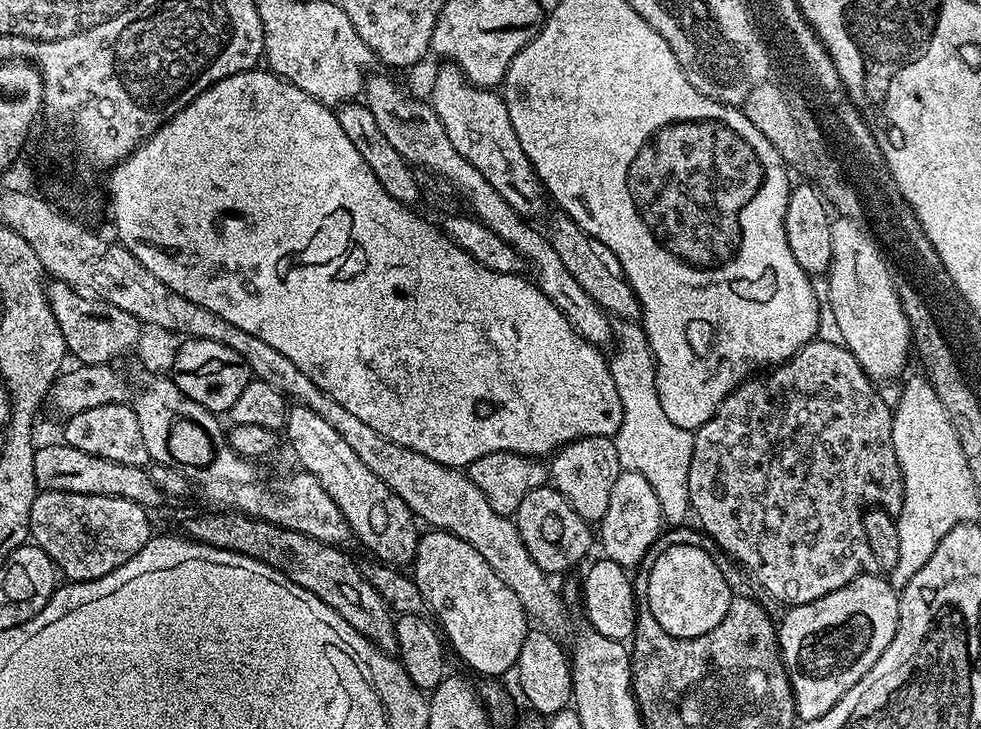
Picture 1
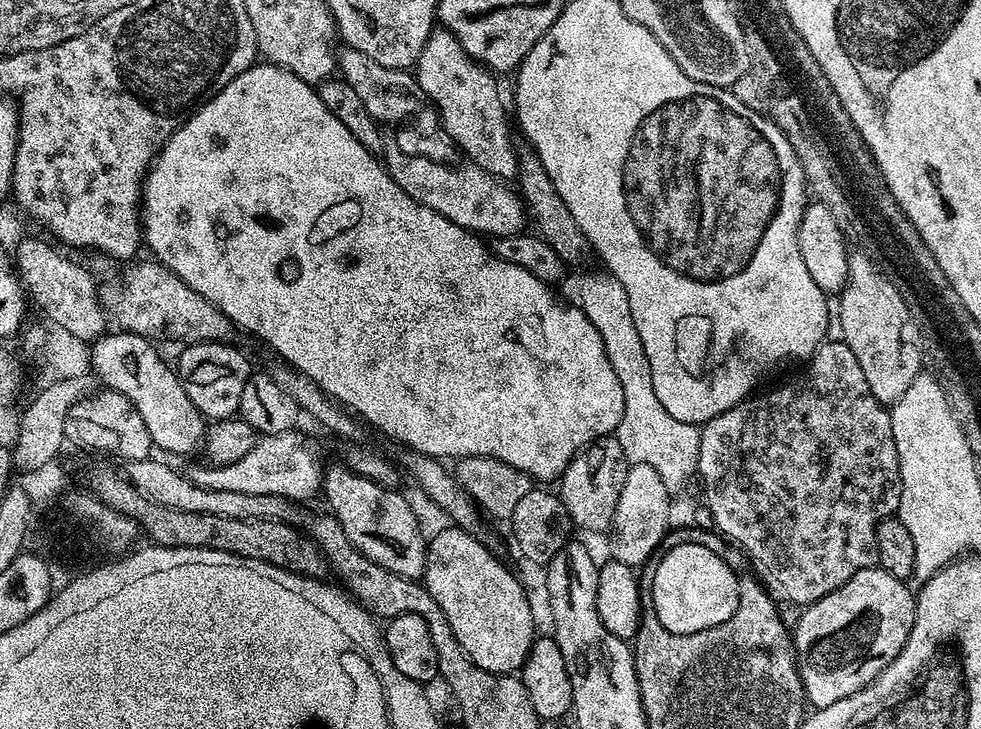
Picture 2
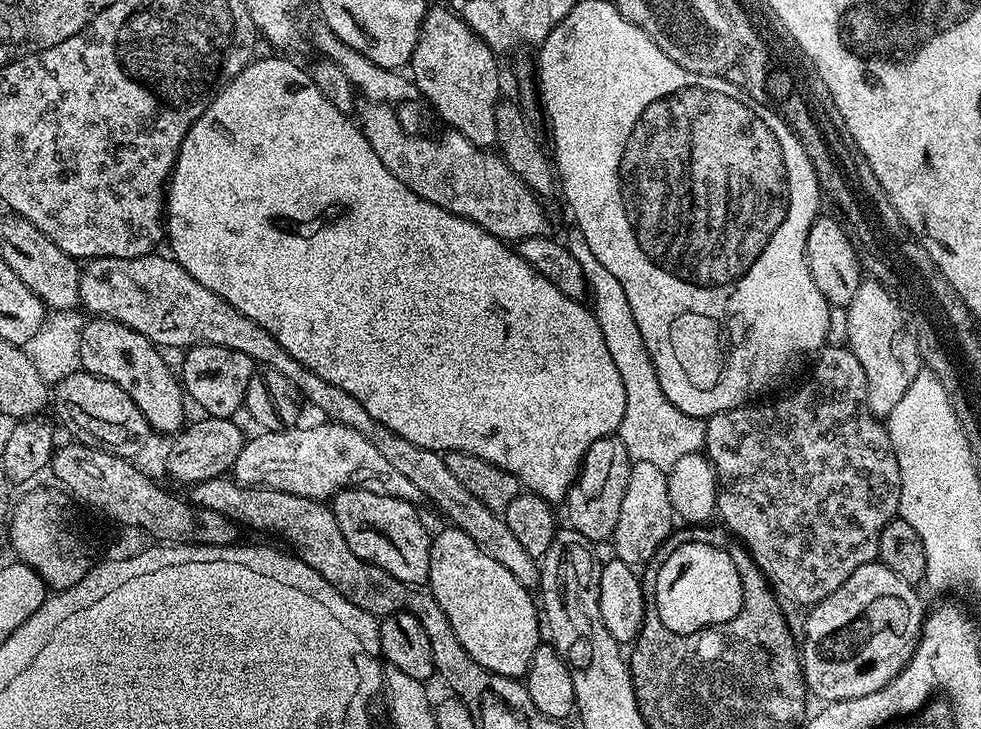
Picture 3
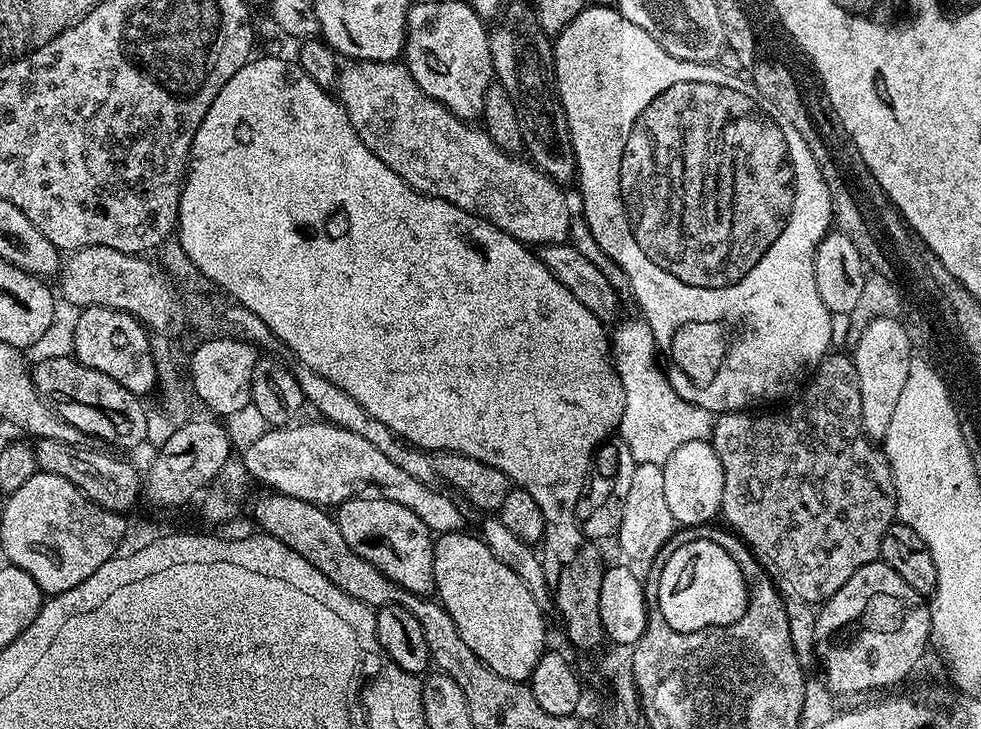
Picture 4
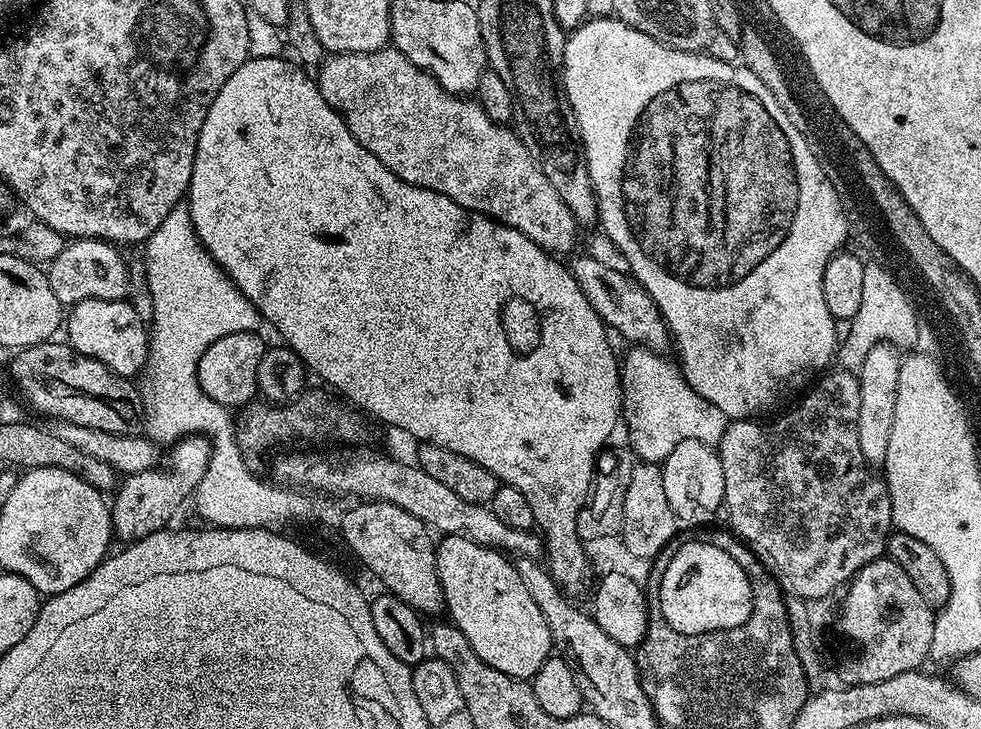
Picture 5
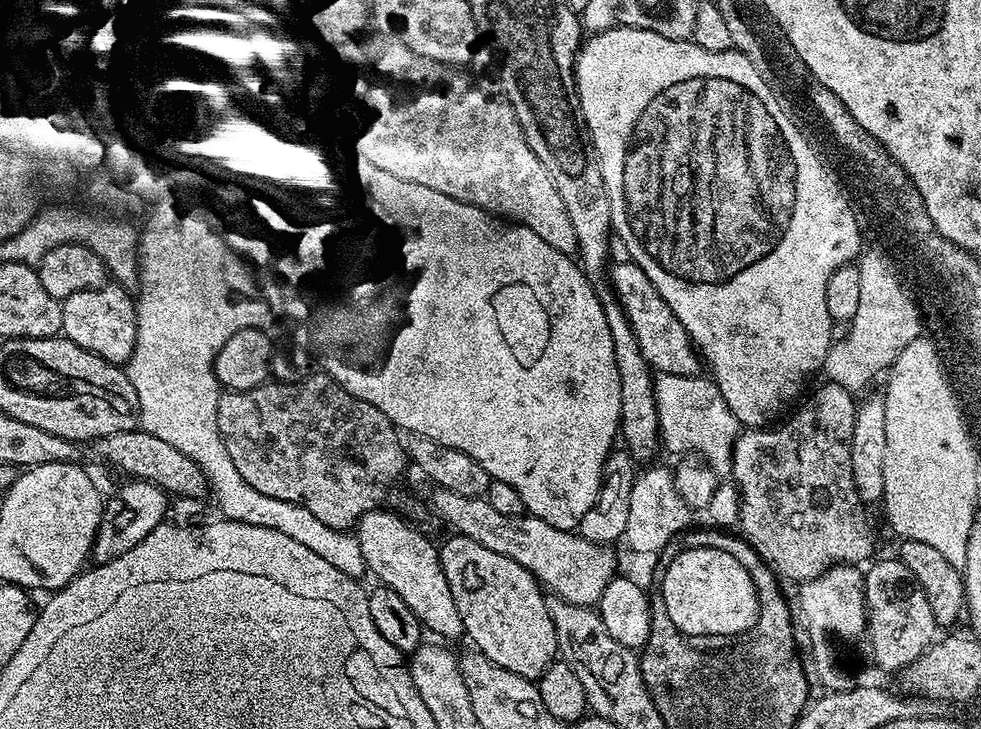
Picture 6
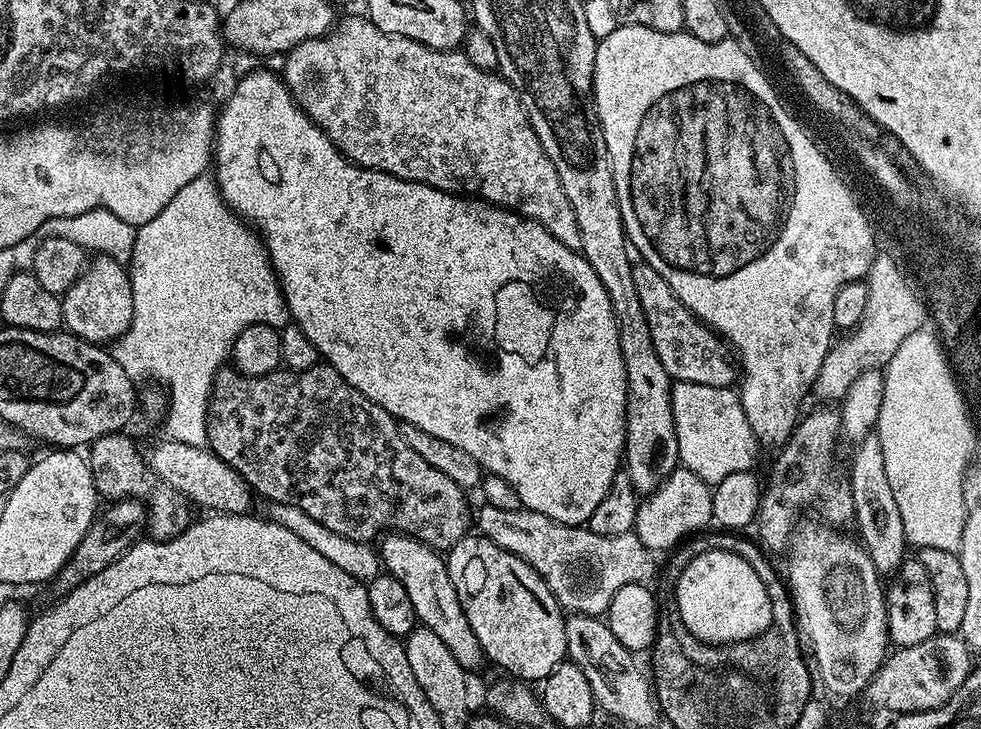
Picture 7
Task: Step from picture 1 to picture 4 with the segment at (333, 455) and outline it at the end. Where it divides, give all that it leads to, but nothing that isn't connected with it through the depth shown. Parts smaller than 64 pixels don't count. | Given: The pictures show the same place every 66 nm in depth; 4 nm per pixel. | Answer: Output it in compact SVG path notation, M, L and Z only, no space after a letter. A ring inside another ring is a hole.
M353 498L346 503L339 505L334 512L338 530L342 530L342 538L354 554L362 558L371 560L374 567L384 576L400 582L403 581L404 572L424 572L431 573L434 566L432 557L432 545L434 543L434 533L431 528L414 514L414 510L406 510L406 506L398 506L398 502L393 500L382 500L379 498Z

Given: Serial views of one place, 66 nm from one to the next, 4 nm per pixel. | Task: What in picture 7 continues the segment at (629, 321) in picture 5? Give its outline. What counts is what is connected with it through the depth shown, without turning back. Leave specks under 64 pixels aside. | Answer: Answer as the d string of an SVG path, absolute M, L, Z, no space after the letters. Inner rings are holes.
M636 262L632 265L632 277L634 290L638 290L638 302L642 304L650 328L654 350L658 354L658 362L666 366L666 374L676 382L698 382L698 386L732 388L738 380L738 368L733 357L731 360L724 353L725 341L676 297L658 270L649 264Z

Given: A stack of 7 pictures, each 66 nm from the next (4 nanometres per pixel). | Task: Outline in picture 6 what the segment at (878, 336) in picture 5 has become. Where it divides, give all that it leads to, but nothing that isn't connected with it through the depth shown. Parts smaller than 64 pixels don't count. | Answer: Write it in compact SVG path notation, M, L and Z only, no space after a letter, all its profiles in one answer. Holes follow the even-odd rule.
M860 258L859 305L850 323L848 333L833 343L826 361L827 379L833 384L849 390L864 388L876 375L887 373L892 363L922 335L922 321L916 317L919 310L914 310L903 293L896 287L891 273L884 268L884 261Z

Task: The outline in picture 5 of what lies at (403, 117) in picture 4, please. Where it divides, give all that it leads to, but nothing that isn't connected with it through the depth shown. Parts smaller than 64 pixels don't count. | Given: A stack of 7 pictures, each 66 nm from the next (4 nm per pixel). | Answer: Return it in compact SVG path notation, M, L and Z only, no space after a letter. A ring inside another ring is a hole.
M385 46L379 48L377 52L337 52L329 55L319 65L314 79L316 85L320 88L322 98L326 98L328 105L334 111L340 113L352 137L366 150L370 150L370 154L374 154L374 158L382 161L399 180L404 180L407 184L416 184L419 188L429 188L438 194L446 194L446 198L458 202L458 206L469 208L475 212L482 212L498 223L504 224L507 228L513 228L522 234L526 234L526 238L530 238L538 247L544 248L547 252L561 254L560 252L569 251L568 253L571 253L573 251L571 248L576 244L578 225L574 214L570 214L570 206L566 206L566 202L562 202L562 198L556 193L554 186L550 186L550 178L546 178L544 171L534 163L531 154L526 150L526 146L520 141L515 131L511 127L489 118L475 99L448 92L430 73L423 72L418 66L414 66L414 62L410 62L410 58L406 58L406 54L402 54L395 46Z

